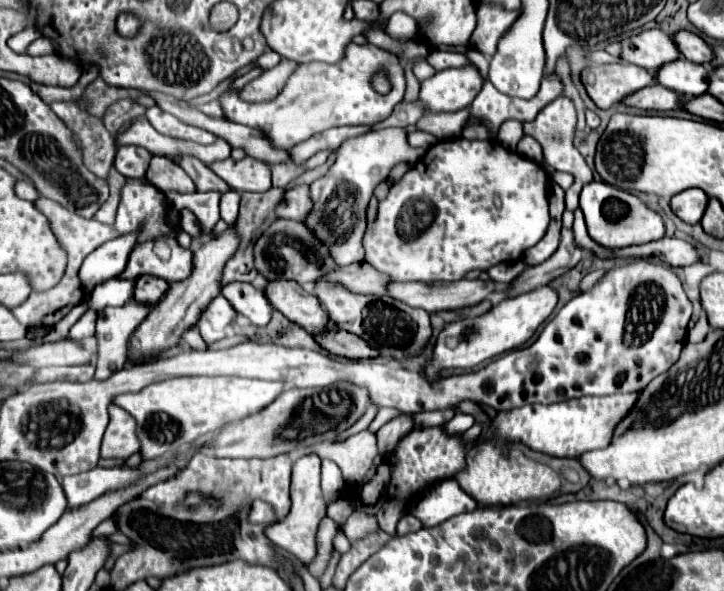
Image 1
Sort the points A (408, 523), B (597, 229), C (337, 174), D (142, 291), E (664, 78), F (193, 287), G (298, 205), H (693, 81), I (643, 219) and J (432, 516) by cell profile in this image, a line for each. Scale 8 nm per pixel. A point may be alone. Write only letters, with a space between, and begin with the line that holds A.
A
B I
C
D
E H
F
G
J

